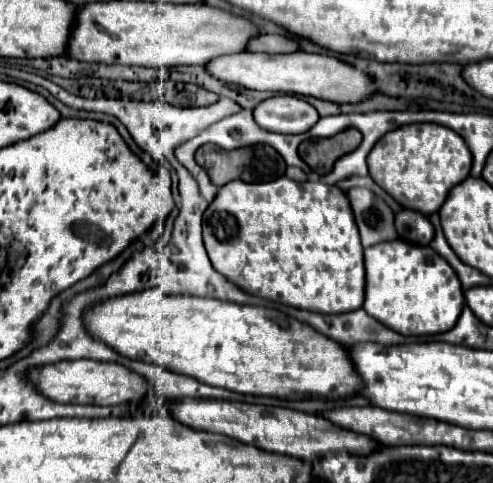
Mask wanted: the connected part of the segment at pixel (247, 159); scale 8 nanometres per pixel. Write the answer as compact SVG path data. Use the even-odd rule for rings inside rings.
M202 145L196 151L196 163L200 167L204 167L210 173L210 179L214 185L222 187L234 179L244 179L244 181L272 181L284 175L286 171L286 163L284 159L268 145L254 145L254 147L244 147L244 149L236 149L236 151L224 151L216 145Z

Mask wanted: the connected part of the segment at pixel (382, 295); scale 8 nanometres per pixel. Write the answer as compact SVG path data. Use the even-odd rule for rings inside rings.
M386 241L364 249L366 301L364 309L400 335L436 335L458 321L464 293L454 269L432 249L406 241Z

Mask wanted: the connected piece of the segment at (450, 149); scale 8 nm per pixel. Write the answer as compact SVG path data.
M436 123L402 125L386 133L368 155L370 177L402 207L422 215L436 213L448 191L470 175L472 155L462 137Z

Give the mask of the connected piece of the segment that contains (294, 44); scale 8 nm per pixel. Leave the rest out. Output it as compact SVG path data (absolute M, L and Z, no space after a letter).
M262 35L252 39L248 51L264 51L264 53L294 53L300 51L298 41L284 35Z

